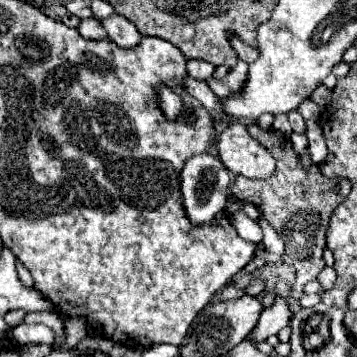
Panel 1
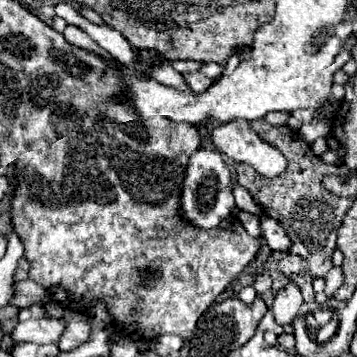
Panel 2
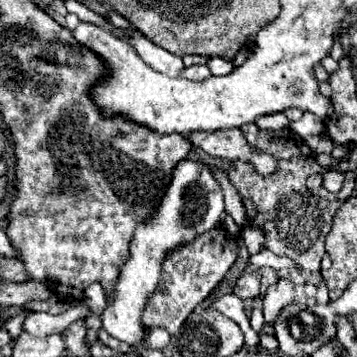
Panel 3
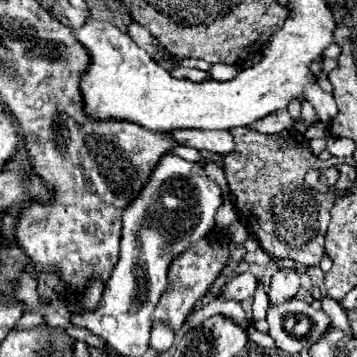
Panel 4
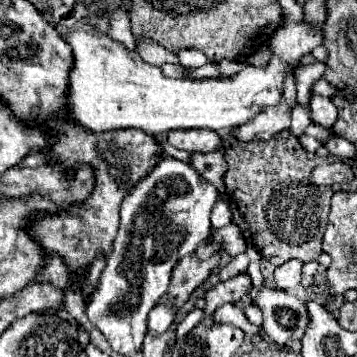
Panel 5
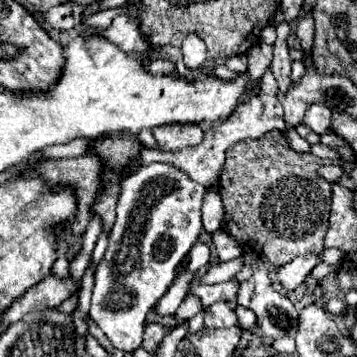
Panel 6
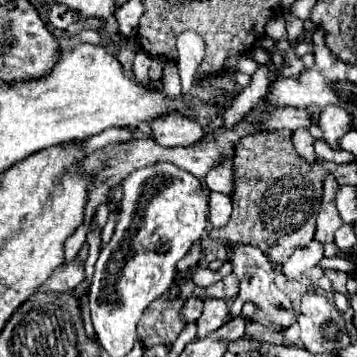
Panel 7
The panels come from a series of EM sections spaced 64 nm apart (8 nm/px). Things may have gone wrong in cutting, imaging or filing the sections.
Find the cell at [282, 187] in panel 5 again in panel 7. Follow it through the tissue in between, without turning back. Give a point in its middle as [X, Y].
[276, 198]

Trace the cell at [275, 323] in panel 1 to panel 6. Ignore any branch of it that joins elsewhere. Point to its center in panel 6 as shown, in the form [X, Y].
[292, 276]

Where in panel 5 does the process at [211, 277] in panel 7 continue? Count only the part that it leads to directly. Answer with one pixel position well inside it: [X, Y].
[239, 265]

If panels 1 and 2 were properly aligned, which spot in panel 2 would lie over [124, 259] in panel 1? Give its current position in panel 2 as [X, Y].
[133, 256]

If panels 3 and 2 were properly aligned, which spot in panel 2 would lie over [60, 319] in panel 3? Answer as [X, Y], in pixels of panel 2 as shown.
[59, 323]

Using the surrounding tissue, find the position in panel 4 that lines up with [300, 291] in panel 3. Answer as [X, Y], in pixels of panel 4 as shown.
[302, 293]

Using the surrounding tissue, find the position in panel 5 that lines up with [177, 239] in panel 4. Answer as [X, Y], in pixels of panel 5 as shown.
[177, 241]

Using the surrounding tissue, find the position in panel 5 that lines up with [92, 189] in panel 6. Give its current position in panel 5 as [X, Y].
[93, 191]

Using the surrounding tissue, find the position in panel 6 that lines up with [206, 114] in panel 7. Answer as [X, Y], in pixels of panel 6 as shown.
[202, 114]

